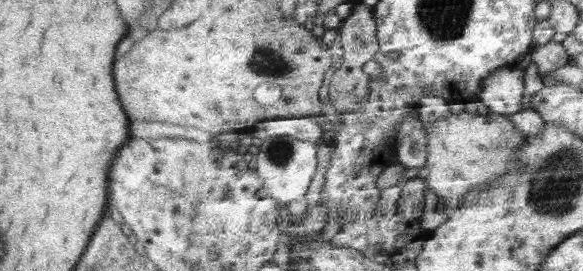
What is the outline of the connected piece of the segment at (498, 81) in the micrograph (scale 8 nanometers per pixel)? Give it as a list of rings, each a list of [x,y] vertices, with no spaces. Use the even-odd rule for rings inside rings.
[[[505,68],[497,70],[483,82],[477,98],[490,113],[511,116],[523,111],[525,96],[525,70]]]

